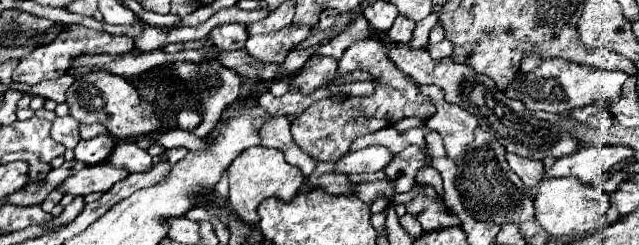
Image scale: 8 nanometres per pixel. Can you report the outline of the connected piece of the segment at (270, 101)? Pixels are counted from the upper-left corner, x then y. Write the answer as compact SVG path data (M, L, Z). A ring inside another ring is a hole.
M316 90L307 96L297 91L290 91L279 98L274 98L270 92L264 92L264 106L268 106L266 110L272 117L300 116L312 102L328 98L328 94L330 94L328 90Z

